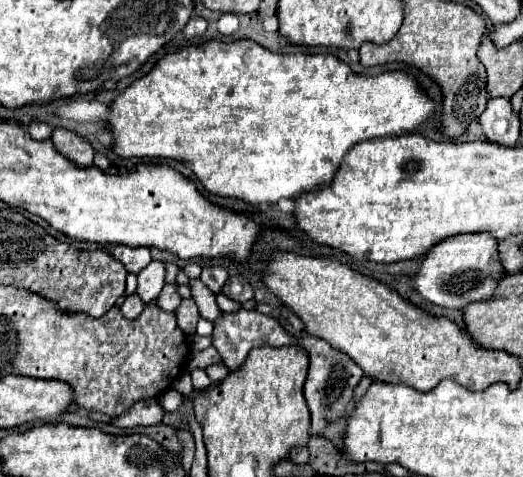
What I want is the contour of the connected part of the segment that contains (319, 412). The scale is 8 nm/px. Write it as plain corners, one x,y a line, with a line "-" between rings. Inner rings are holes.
303,337
297,339
297,343
307,349
311,359
309,375
305,381
305,399
311,409
311,433
321,435
321,431
329,423
345,417
345,409
353,401
353,389
363,377
363,369
359,369
359,365
353,359
349,359
349,355
345,355
339,349
333,349
327,341
319,337

